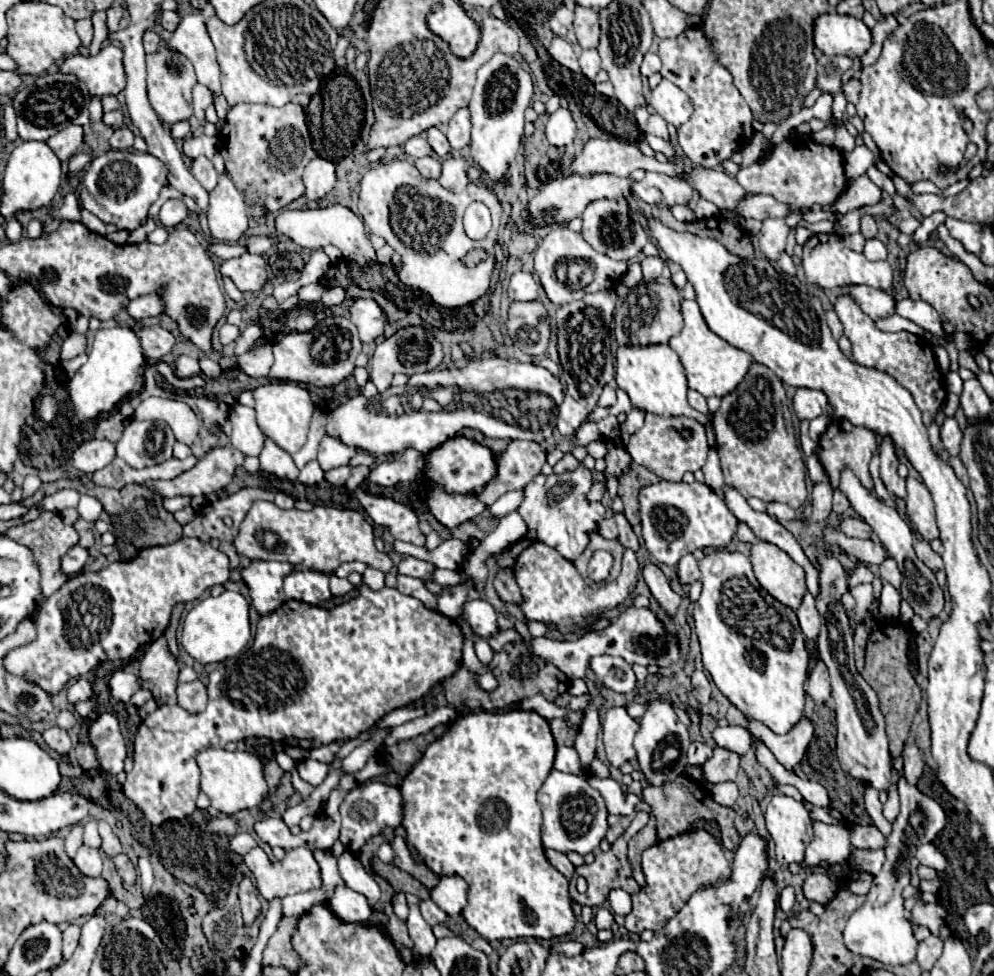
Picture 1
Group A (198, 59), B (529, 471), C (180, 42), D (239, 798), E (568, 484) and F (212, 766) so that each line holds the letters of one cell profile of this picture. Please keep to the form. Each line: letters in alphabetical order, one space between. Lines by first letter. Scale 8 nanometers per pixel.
A C
B
D F
E

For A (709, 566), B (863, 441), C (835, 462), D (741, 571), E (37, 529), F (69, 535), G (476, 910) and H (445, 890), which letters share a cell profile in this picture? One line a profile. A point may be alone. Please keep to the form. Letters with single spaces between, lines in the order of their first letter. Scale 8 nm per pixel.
A D
B C
E F
G
H

